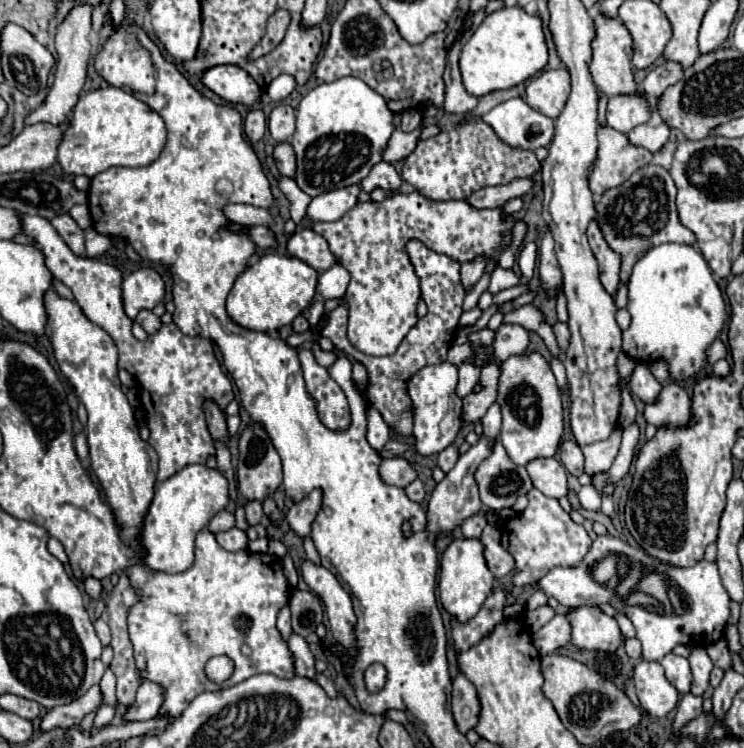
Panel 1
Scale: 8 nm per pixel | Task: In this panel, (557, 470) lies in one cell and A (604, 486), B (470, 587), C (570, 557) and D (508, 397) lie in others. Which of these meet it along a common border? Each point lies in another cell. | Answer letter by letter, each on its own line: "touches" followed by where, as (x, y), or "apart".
A: apart
B: apart
C: touches (544, 493)
D: touches (539, 458)

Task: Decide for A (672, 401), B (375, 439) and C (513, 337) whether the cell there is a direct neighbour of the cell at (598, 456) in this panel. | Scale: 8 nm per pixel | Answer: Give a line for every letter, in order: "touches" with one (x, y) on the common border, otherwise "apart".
A: apart
B: apart
C: apart

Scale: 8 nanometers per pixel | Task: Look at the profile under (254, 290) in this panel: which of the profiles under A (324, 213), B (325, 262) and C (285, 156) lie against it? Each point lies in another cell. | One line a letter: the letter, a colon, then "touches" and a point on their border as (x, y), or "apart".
A: apart
B: touches (303, 261)
C: apart

